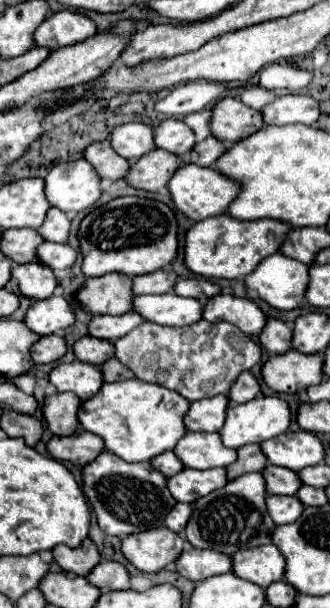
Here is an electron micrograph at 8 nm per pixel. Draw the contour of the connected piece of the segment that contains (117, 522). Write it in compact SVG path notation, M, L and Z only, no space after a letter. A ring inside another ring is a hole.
M104 450L96 460L84 466L84 494L98 518L100 528L110 534L124 538L144 530L164 526L164 516L176 506L176 500L168 492L166 476L152 468L150 462L130 464L120 456Z

